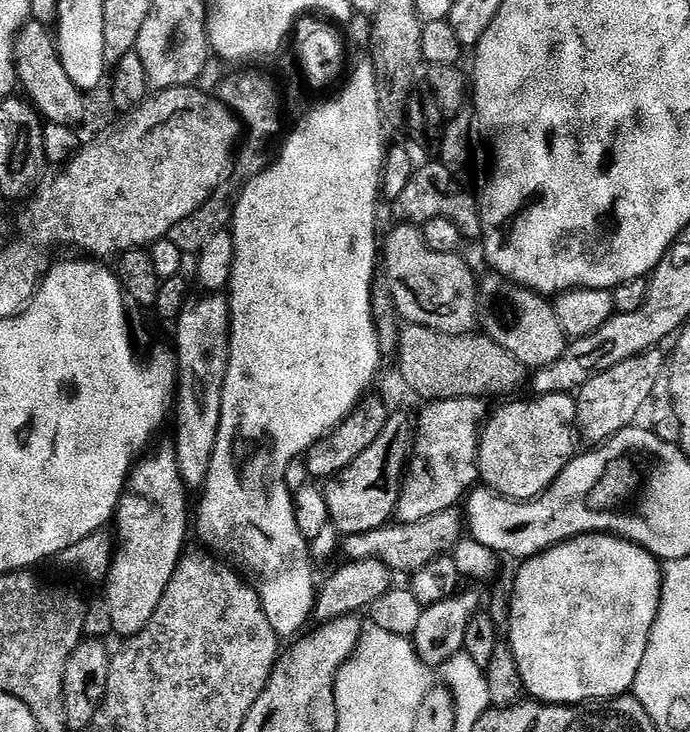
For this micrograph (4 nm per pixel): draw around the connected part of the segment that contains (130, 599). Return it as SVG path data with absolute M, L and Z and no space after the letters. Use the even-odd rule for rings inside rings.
M168 446L158 449L157 452L151 452L149 451L128 473L128 483L124 486L114 517L114 525L116 524L114 551L112 562L108 567L106 585L108 584L108 620L120 638L137 636L146 626L146 622L154 618L154 610L158 610L158 602L162 602L162 594L166 594L166 586L170 586L170 578L174 578L174 570L186 551L184 539L187 538L188 532L190 536L190 524L188 528L190 492L179 470L176 449Z

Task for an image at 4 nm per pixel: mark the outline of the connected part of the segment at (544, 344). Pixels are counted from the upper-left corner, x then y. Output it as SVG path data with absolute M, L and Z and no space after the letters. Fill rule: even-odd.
M496 278L492 288L496 291L496 305L482 316L483 331L490 339L505 347L529 370L545 368L564 356L566 337L549 297L503 278Z

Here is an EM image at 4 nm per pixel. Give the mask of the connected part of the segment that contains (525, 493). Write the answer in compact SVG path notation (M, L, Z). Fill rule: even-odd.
M562 392L552 396L537 395L535 399L520 400L517 404L501 403L504 405L487 417L480 432L480 480L497 496L535 500L577 455L575 399Z

